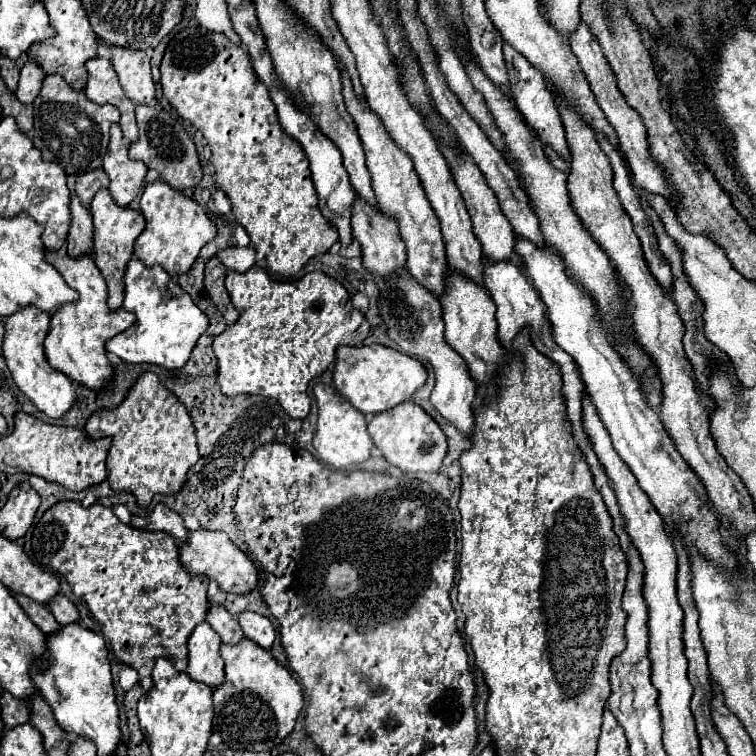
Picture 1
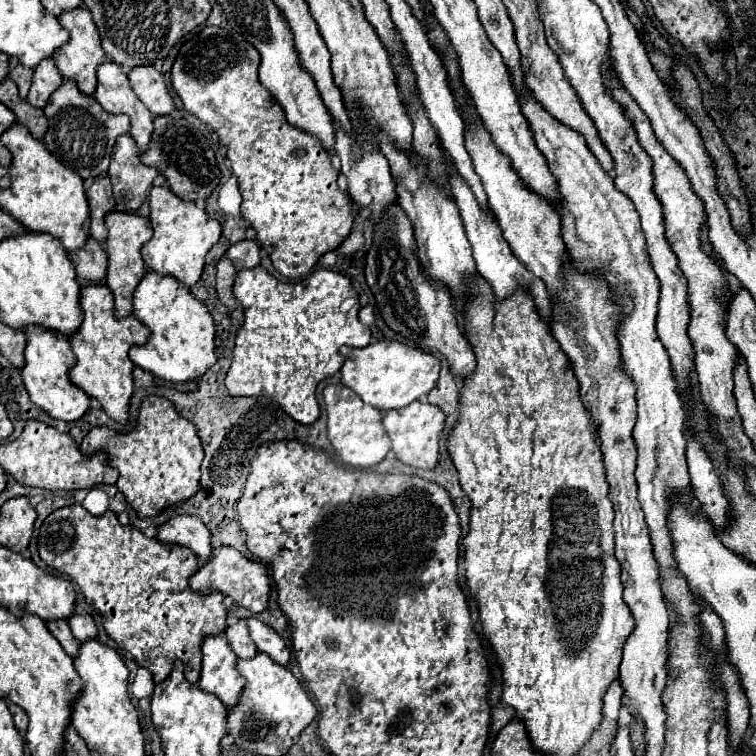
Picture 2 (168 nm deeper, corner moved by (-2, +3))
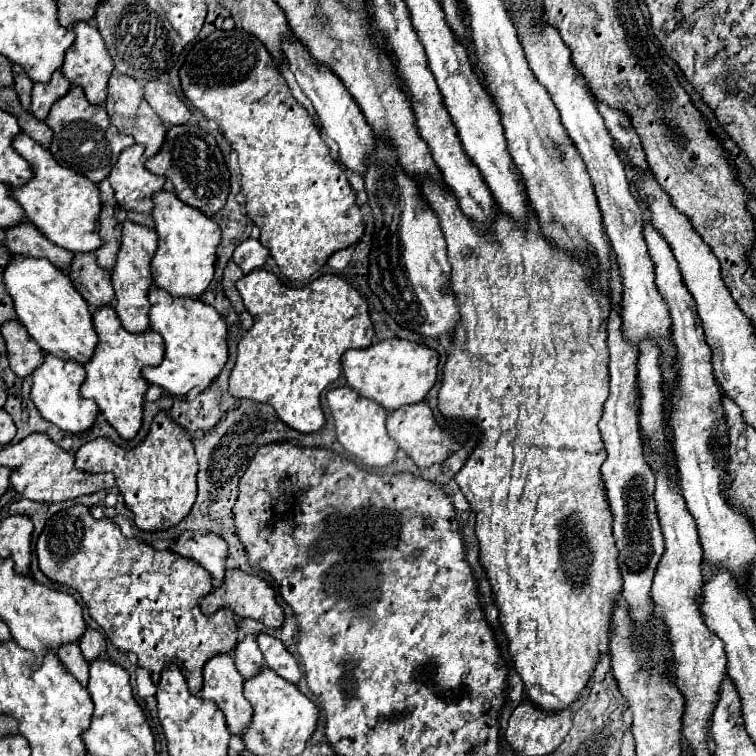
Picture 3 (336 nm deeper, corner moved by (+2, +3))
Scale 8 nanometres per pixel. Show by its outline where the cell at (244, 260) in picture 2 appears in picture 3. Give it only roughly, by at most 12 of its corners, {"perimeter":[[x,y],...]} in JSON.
{"perimeter":[[258,239],[242,241],[232,261],[244,271],[264,267],[268,249]]}

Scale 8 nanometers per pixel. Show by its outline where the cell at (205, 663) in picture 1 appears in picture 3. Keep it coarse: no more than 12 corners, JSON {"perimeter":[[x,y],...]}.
{"perimeter":[[232,653],[204,665],[202,697],[214,701],[234,735],[250,723],[252,705]]}

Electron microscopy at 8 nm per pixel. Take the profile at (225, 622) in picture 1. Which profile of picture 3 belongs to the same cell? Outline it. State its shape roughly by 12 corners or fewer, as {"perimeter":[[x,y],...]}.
{"perimeter":[[246,635],[234,647],[242,677],[252,677],[264,663],[258,643]]}

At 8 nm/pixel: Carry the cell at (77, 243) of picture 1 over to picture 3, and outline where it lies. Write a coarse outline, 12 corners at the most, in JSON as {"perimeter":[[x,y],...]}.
{"perimeter":[[76,253],[70,279],[92,309],[112,303],[108,271]]}

